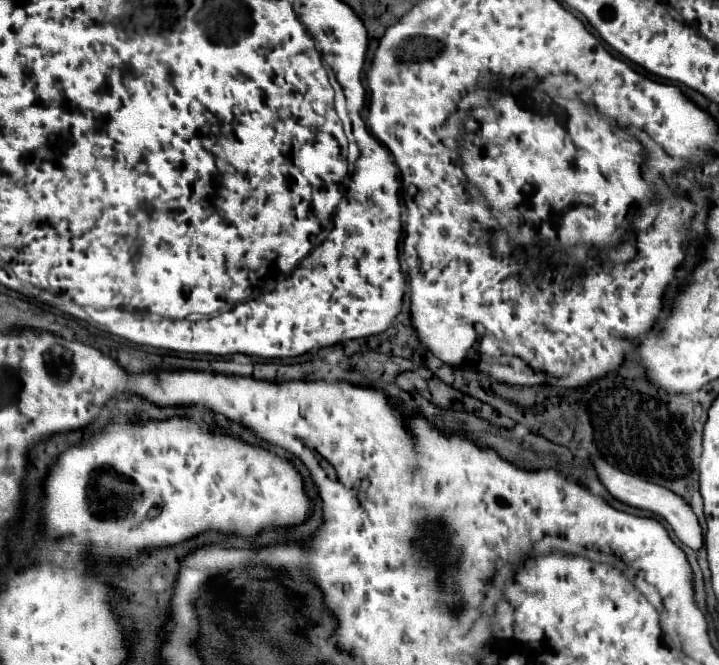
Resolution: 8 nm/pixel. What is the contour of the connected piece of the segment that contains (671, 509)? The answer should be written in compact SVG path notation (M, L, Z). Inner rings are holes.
M592 457L592 465L594 465L596 473L598 473L600 483L608 489L608 493L610 493L614 499L618 499L618 501L622 501L622 503L626 503L626 505L630 505L630 507L636 507L636 509L646 509L646 511L658 513L662 519L666 519L666 521L670 523L670 527L674 529L676 537L678 537L684 545L688 545L690 549L700 549L700 547L702 547L702 529L700 529L700 523L698 523L696 515L692 513L692 507L690 507L680 495L672 493L670 489L666 489L666 487L662 487L662 485L644 481L644 479L638 477L638 475L624 473L624 471L620 471L620 469L608 465L608 463L606 463L604 459L600 459L600 457Z

